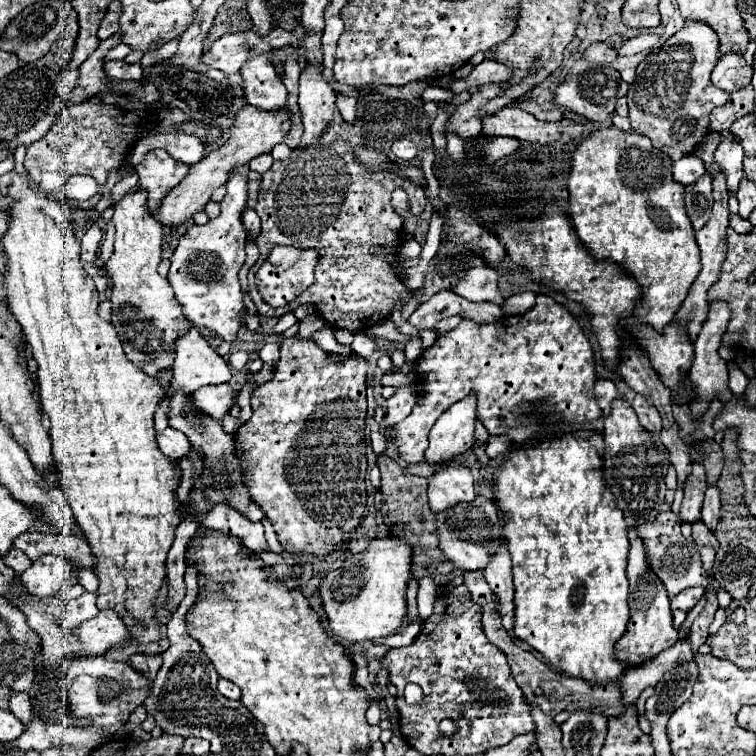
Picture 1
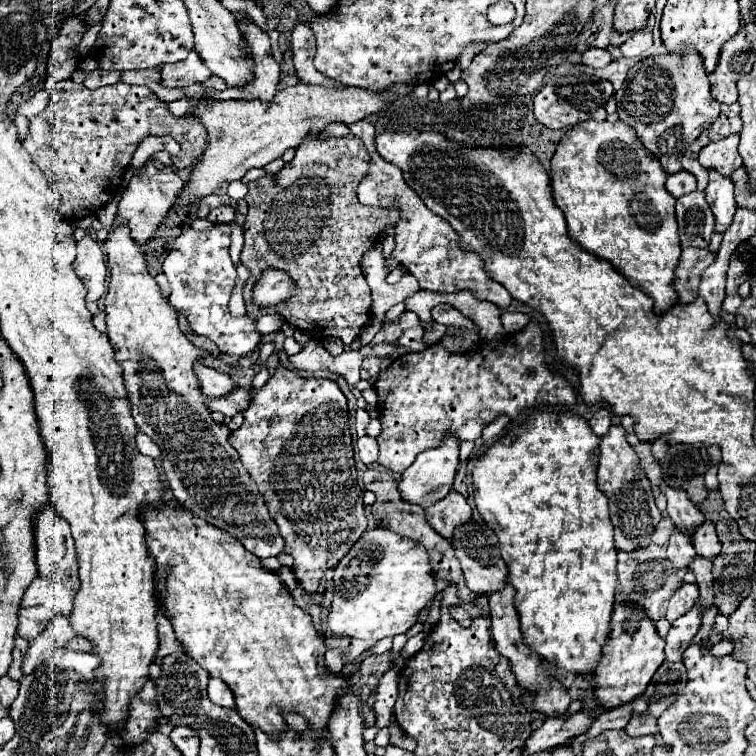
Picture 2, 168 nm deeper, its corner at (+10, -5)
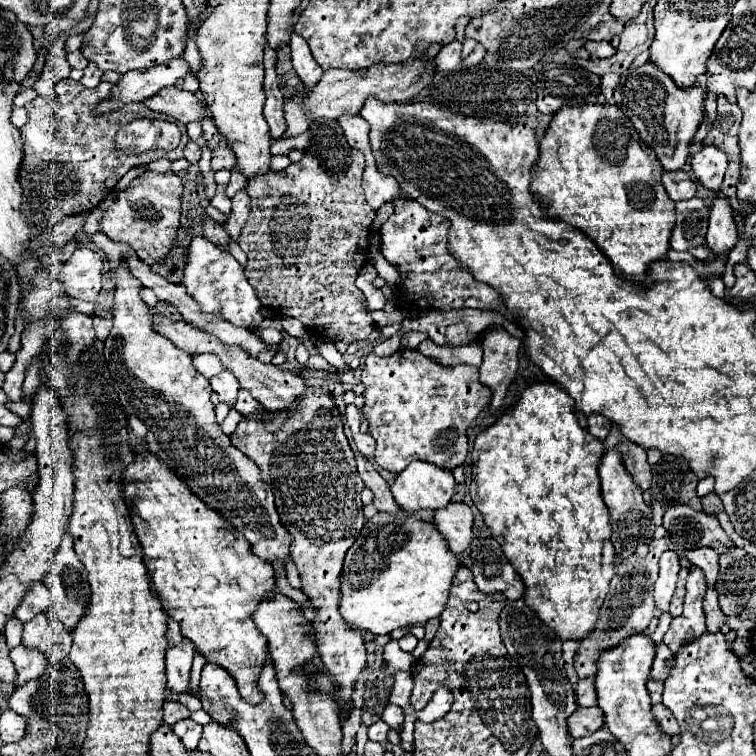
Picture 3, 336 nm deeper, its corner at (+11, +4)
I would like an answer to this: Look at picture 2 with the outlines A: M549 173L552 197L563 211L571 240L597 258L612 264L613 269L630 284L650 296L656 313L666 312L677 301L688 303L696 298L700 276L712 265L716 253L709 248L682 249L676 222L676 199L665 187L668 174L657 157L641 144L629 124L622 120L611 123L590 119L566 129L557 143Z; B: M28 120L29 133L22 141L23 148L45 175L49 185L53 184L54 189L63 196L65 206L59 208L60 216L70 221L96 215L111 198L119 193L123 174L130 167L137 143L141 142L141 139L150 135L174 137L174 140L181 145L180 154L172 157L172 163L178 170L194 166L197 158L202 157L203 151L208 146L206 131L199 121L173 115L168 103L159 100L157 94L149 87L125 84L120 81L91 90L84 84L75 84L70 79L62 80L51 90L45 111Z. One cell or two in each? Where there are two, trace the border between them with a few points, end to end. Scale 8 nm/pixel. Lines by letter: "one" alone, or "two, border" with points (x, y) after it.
A: two, border (682, 249), (672, 278), (672, 286), (679, 300)
B: one

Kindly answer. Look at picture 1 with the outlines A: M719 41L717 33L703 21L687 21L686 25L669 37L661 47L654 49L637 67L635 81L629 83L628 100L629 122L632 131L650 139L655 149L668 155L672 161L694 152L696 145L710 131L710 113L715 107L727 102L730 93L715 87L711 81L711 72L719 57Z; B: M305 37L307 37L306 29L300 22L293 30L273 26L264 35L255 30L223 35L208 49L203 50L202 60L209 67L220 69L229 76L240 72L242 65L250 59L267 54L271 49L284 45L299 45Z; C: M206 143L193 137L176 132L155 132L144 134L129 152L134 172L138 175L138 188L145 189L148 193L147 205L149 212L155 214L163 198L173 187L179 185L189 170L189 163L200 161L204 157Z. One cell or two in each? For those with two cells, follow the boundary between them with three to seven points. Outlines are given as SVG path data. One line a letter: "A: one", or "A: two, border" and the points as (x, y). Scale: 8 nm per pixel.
A: one
B: one
C: two, border (188, 164), (176, 160), (163, 148), (157, 147), (152, 148), (134, 166)

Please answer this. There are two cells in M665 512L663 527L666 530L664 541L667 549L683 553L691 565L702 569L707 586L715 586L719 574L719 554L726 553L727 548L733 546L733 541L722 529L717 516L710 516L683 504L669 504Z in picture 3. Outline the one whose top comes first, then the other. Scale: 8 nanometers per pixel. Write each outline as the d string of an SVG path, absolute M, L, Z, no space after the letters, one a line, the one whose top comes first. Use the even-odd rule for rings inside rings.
M669 504L665 512L663 527L667 549L683 553L708 547L716 554L723 554L727 548L732 548L733 541L722 529L717 516L683 504Z
M700 547L699 549L691 549L683 552L684 557L702 569L705 575L707 586L715 586L719 574L719 554L715 553L708 547Z

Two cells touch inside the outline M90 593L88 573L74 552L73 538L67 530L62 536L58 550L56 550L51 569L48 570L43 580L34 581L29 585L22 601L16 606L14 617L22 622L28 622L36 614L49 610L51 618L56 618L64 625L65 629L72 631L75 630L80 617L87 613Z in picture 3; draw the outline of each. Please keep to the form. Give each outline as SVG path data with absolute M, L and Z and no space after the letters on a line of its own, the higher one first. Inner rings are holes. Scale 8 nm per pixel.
M68 530L62 536L52 567L48 570L46 576L44 576L43 583L48 587L53 598L53 605L49 609L50 617L60 621L65 629L69 629L70 631L75 630L80 617L83 617L84 613L87 613L91 591L89 589L88 573L84 565L80 562L78 555L74 552L73 538Z
M43 580L34 581L29 585L29 589L25 591L20 604L16 606L14 617L22 622L28 622L36 614L49 610L52 605L53 598Z

